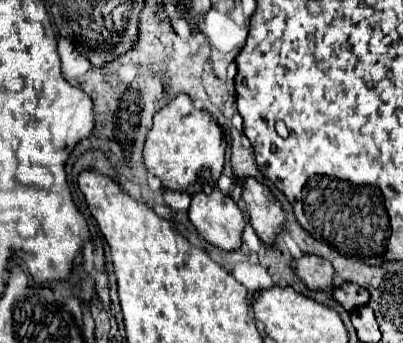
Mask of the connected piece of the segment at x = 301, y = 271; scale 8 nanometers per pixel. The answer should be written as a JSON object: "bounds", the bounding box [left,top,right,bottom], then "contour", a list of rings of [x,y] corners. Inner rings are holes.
{"bounds":[292,254,334,290],"contour":[[[306,254],[300,260],[294,260],[292,268],[310,290],[328,290],[334,286],[332,284],[334,268],[328,260],[324,260],[320,256]]]}

